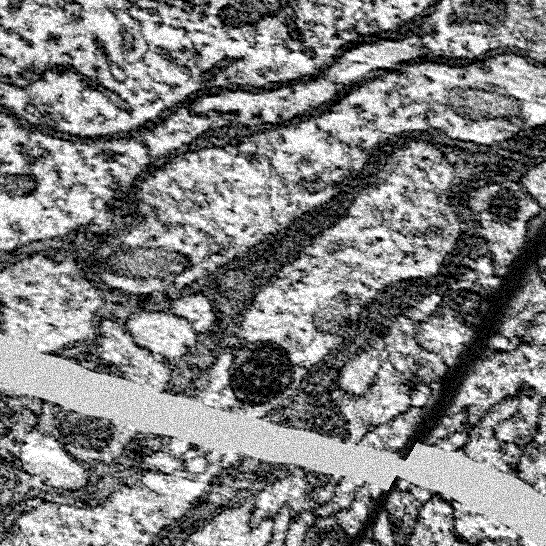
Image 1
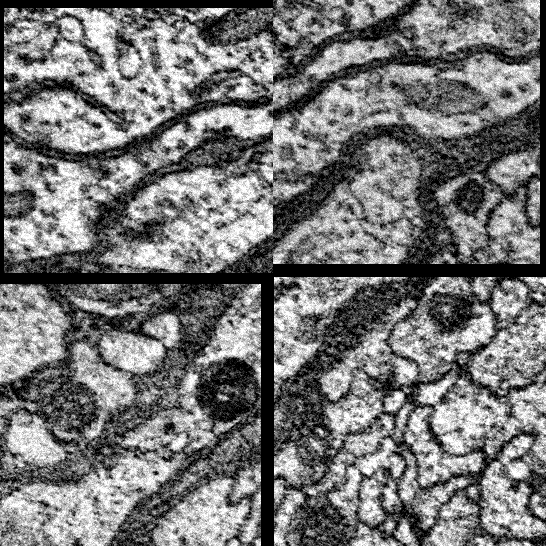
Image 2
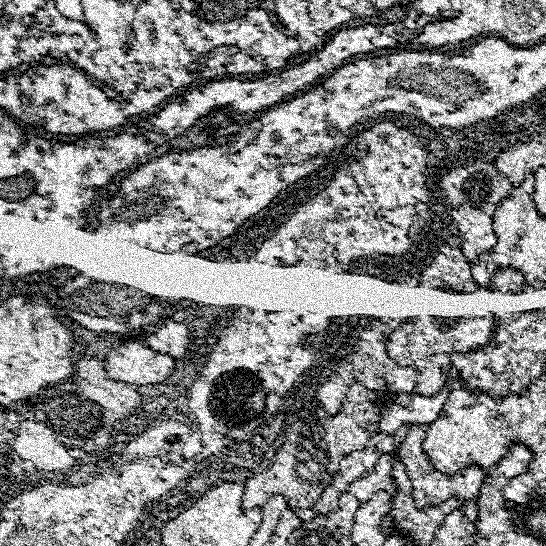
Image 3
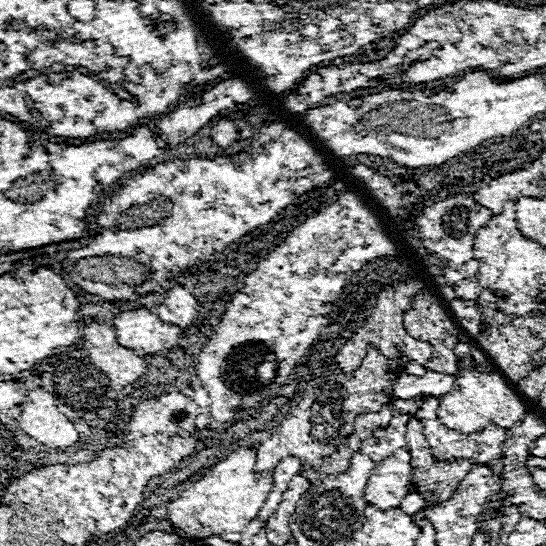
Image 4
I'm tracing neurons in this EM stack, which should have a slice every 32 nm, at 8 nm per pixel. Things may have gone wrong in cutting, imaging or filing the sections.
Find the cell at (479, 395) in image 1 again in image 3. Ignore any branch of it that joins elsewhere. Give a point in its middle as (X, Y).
(466, 429)

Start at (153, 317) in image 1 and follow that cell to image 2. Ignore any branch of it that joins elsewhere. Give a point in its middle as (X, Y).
(124, 349)

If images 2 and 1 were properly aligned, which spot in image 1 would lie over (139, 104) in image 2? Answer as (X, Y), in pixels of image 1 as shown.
(143, 88)

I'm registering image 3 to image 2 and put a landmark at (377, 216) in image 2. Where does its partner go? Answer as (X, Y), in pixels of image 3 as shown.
(386, 200)

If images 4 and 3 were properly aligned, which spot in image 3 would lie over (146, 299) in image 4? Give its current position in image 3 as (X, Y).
(136, 330)

